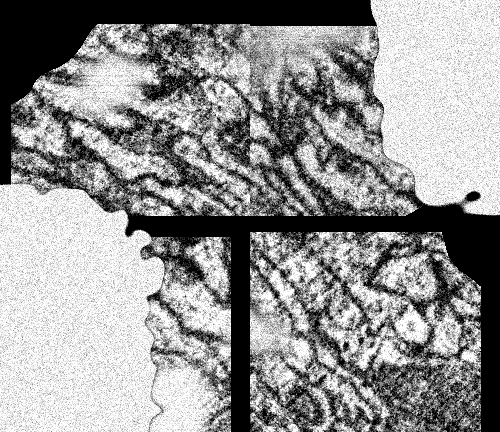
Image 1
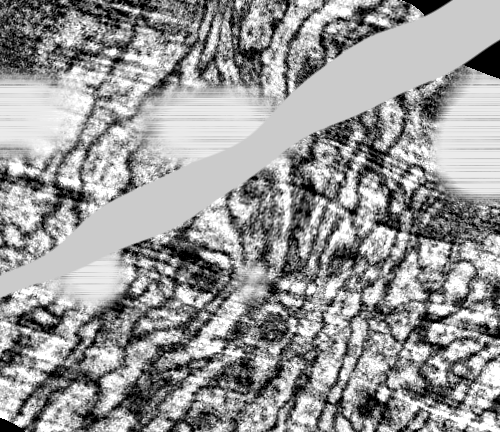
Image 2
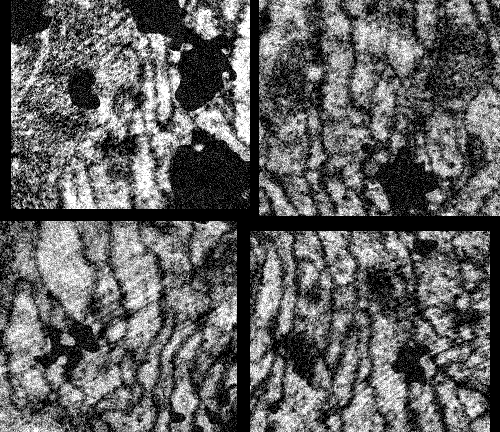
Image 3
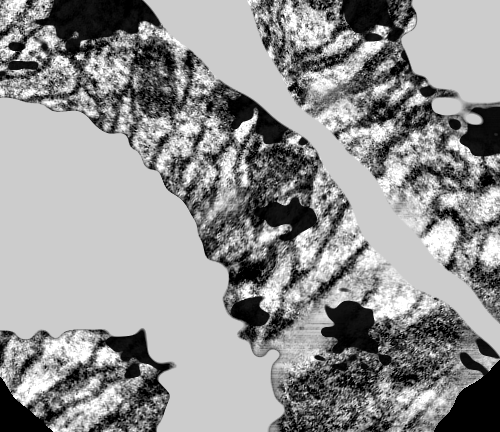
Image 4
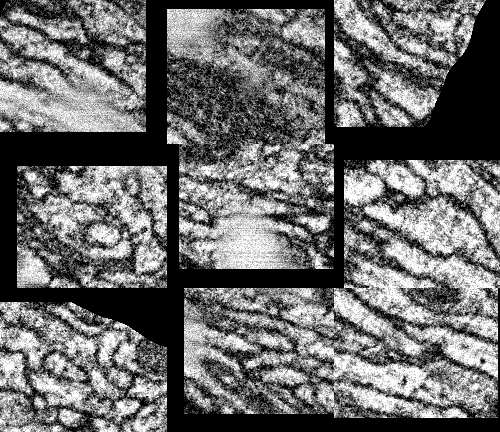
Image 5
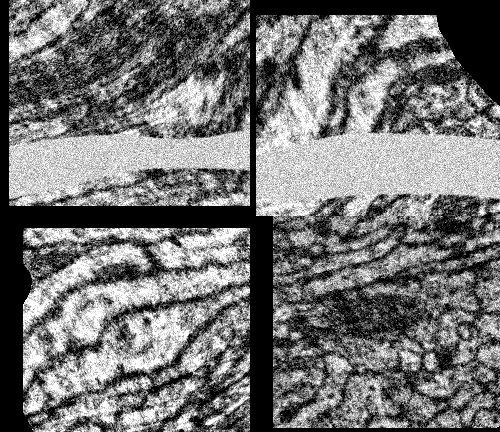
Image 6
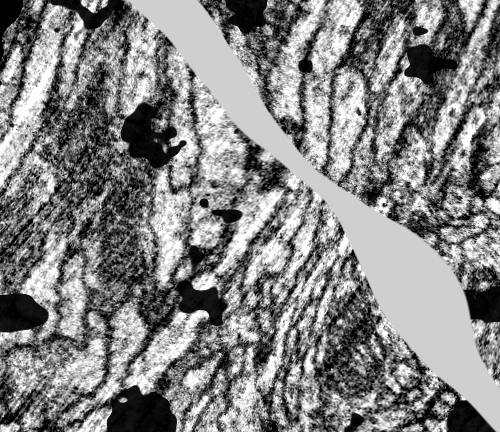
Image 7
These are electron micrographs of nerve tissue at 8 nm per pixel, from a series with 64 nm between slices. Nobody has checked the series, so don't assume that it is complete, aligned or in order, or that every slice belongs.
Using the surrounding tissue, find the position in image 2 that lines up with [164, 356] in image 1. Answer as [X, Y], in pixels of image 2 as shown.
[120, 110]

